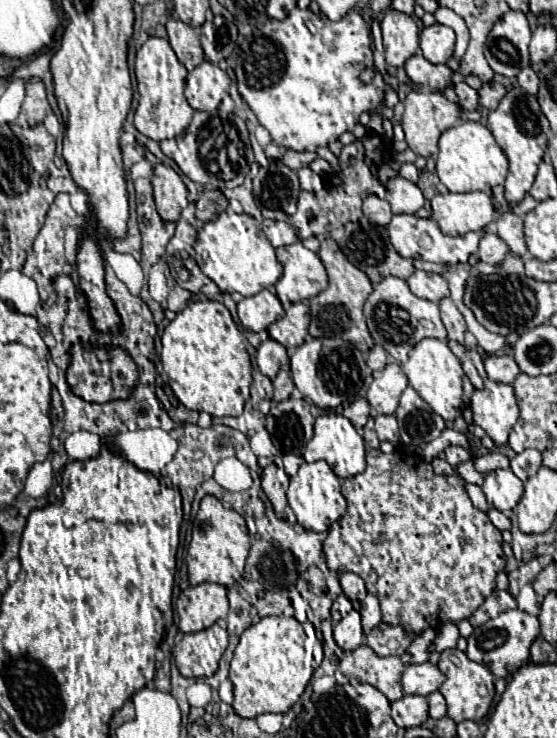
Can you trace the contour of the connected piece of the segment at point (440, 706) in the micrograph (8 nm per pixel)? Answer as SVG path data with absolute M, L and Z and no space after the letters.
M432 692L428 696L428 704L430 704L430 716L432 718L442 718L446 716L446 700L440 692Z

